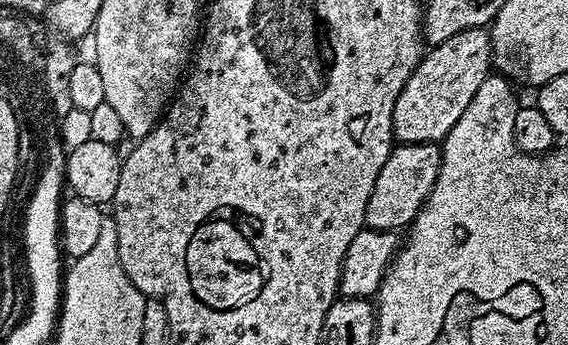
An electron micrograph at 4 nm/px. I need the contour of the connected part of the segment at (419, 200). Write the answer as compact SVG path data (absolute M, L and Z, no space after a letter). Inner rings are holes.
M405 142L392 145L389 160L385 160L385 165L377 176L377 184L373 184L369 204L365 206L366 229L399 232L410 227L433 192L433 184L437 184L437 172L441 172L442 159L443 151L437 142Z

